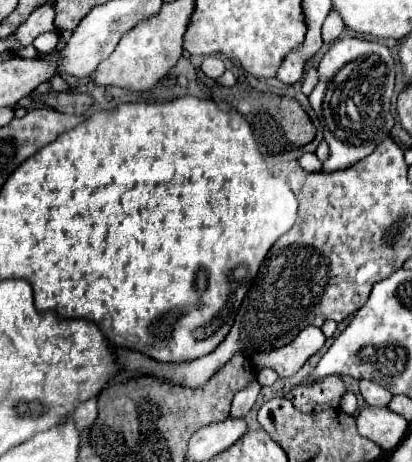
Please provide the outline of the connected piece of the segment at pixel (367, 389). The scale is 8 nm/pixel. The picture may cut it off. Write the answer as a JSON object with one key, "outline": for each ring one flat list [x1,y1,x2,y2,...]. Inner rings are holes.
{"outline":[[367,379,361,381,361,395,367,401,367,405,371,405,371,407,387,407,393,397,385,387,381,387,373,381,367,381]]}

